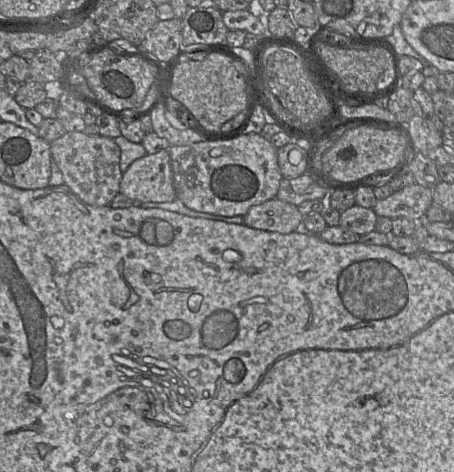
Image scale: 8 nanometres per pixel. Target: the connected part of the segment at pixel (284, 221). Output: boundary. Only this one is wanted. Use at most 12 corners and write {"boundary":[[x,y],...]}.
{"boundary":[[275,197],[252,206],[244,224],[288,234],[303,230],[298,206]]}

